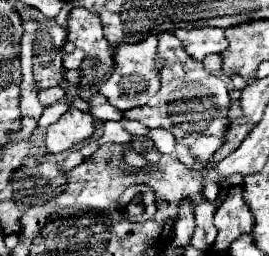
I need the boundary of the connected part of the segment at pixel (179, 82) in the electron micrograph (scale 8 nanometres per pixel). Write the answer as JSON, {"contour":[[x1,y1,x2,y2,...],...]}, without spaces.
{"contour":[[158,33,158,53,156,53,156,61,160,61,160,71,158,71,158,77,162,81,162,87,160,91,150,99,148,105,142,105,142,107,134,107,134,109,128,109,124,111,124,117,126,119,136,119,140,121,144,127,148,129,166,129,170,131,174,137,176,137,176,143,180,145,190,145,194,141,194,137,198,135,220,135,228,129,228,121,226,121,226,113,228,113,228,105,230,105,230,97,228,97,228,85,226,81,222,81,220,77,208,73,200,61,194,61,180,45,180,41,176,39,174,33]]}

